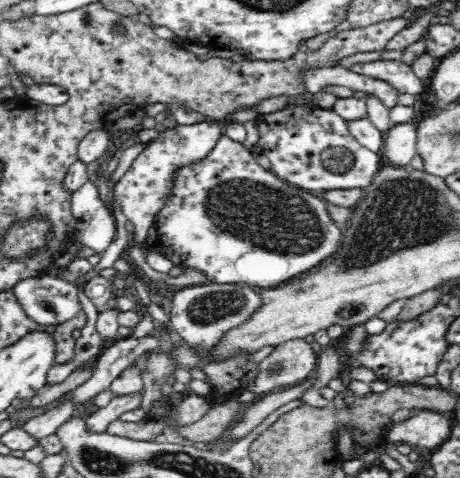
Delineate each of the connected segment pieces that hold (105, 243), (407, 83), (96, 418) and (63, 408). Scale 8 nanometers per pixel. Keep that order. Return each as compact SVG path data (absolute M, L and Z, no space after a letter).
M94 179L87 180L70 198L76 218L76 241L96 253L105 251L117 237L116 219L100 198Z
M380 59L379 61L359 63L350 68L356 74L363 74L374 80L380 80L392 86L399 94L416 94L422 92L423 85L416 77L411 65L398 60Z
M144 389L134 395L112 397L107 406L94 411L91 415L85 416L88 433L94 433L94 435L107 433L110 424L120 419L124 412L130 412L130 410L140 406L143 392Z
M64 402L58 408L42 414L38 419L28 421L22 428L32 439L36 439L39 444L42 444L48 437L56 434L65 423L68 423L73 407L69 402Z

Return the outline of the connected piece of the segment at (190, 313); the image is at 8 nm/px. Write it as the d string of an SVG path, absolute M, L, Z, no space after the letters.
M216 284L187 286L175 293L172 308L168 314L173 330L180 334L192 347L200 347L207 351L213 347L229 328L244 322L258 306L261 297L251 287L244 284Z

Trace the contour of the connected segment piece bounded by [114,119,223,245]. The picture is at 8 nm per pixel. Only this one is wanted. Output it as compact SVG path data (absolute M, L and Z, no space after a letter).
M208 119L192 125L178 124L177 127L160 133L156 141L148 143L137 156L121 181L114 185L114 198L121 204L127 220L130 220L134 227L132 242L142 245L148 237L154 217L164 206L166 195L174 183L171 182L173 172L185 164L197 162L208 156L222 135L222 128L216 120Z

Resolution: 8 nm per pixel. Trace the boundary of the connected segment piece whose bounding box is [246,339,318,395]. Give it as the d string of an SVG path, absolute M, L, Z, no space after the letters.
M293 339L279 344L257 364L257 371L250 380L249 386L246 387L246 391L259 395L262 392L272 392L282 386L295 385L317 370L317 360L318 354L314 353L310 345L303 339Z

